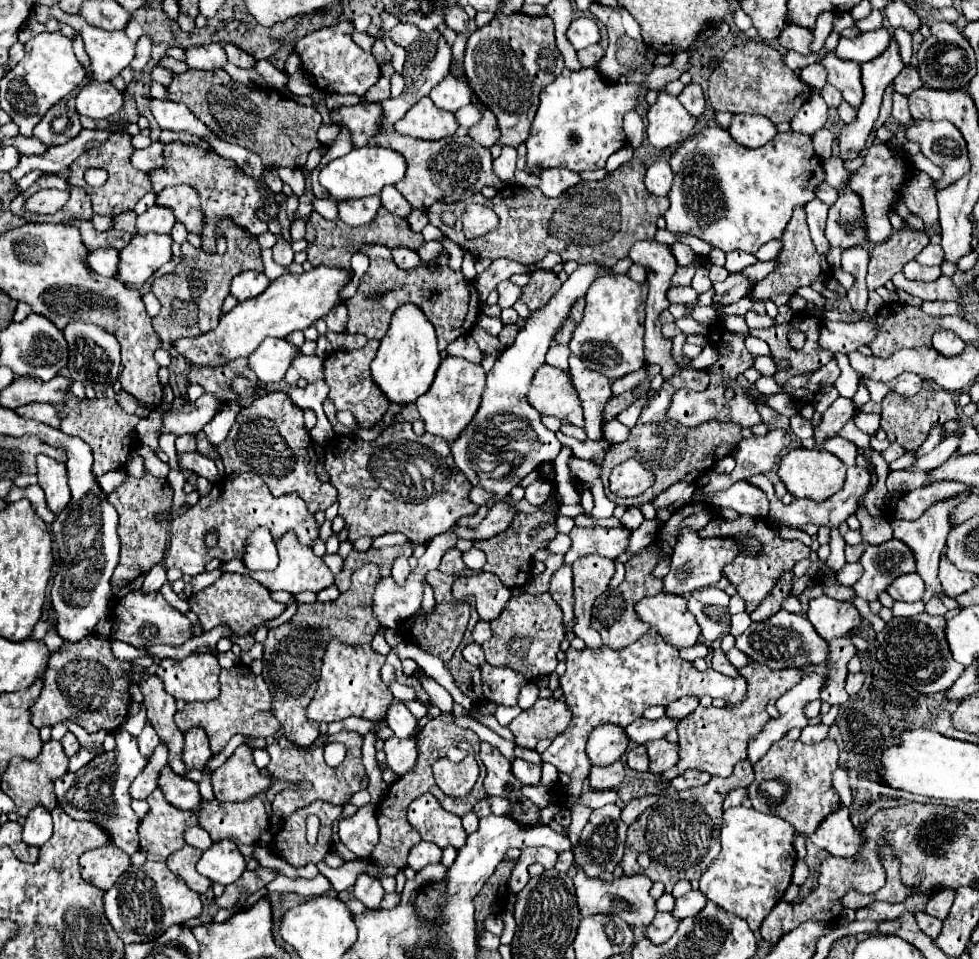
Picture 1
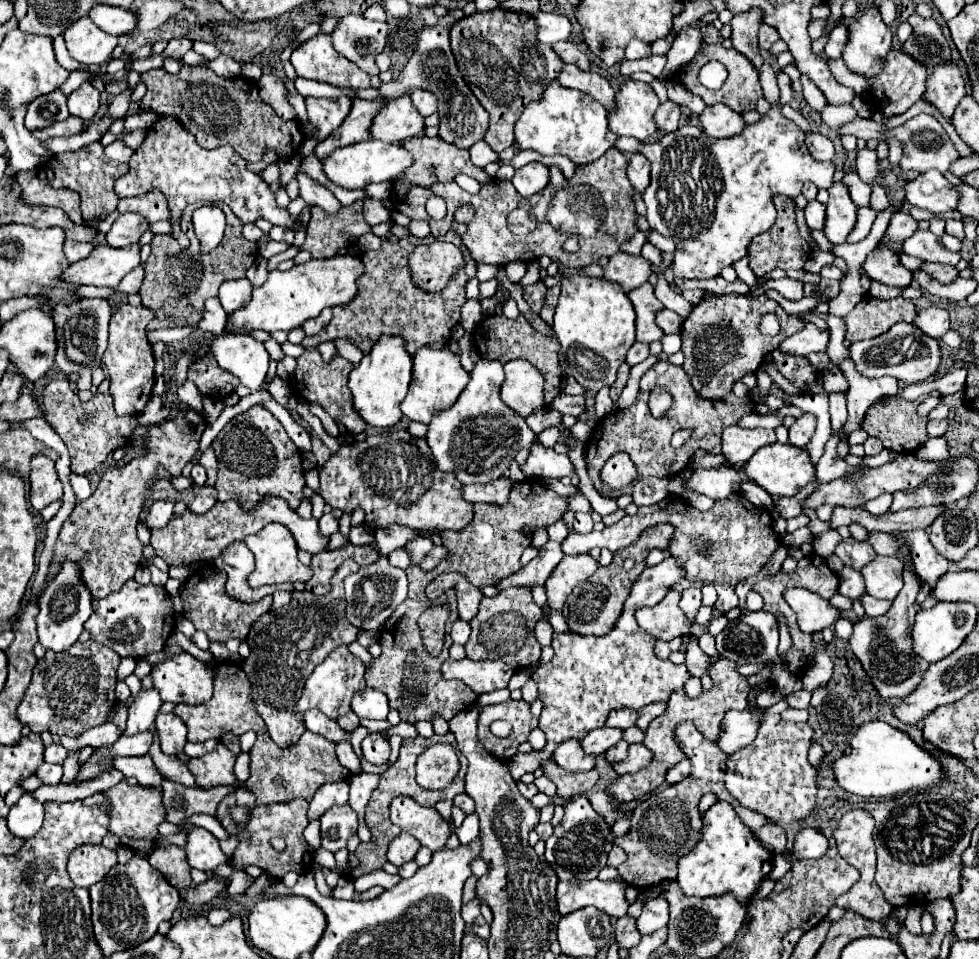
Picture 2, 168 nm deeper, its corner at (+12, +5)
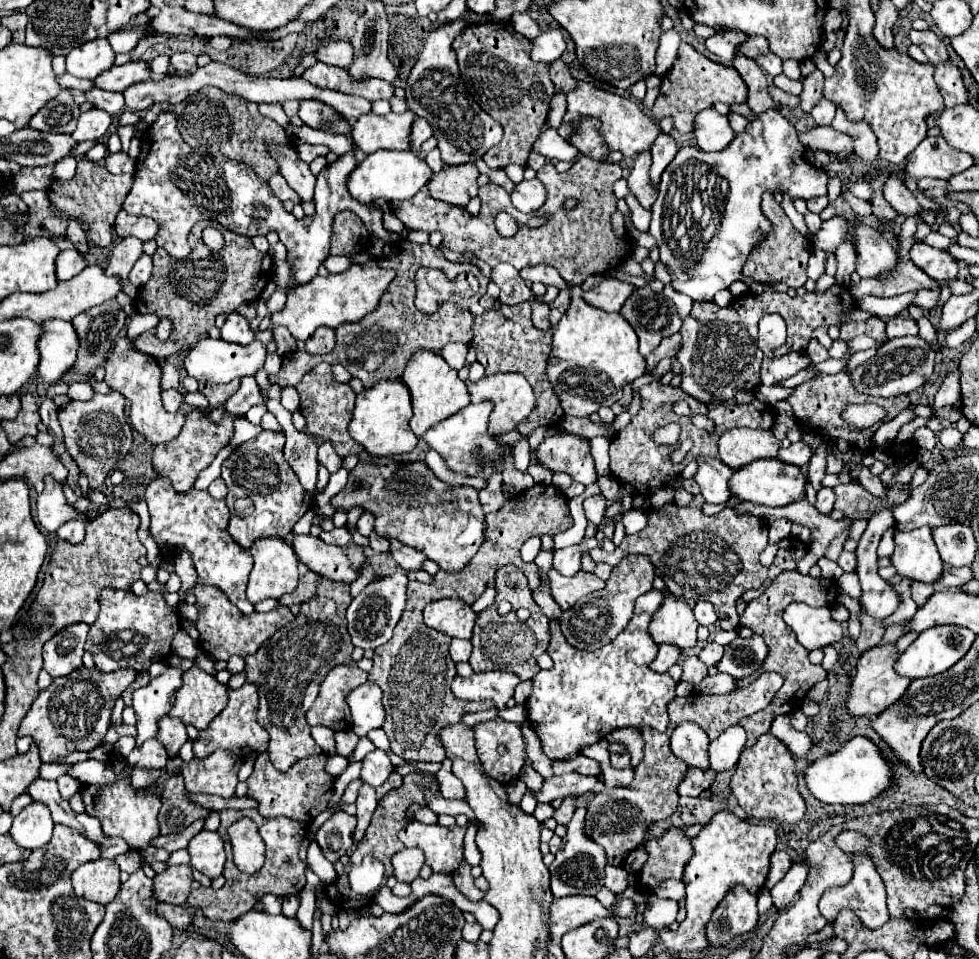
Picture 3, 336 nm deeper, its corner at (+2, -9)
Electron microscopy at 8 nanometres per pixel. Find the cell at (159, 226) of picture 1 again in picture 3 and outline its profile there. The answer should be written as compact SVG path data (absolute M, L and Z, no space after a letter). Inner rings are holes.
M128 236L128 238L122 238L114 248L112 248L112 254L110 254L110 262L108 262L108 268L106 268L106 274L110 276L120 276L124 280L124 292L128 296L136 296L138 294L138 288L134 284L128 282L128 272L132 270L132 266L136 264L136 260L144 254L142 250L142 242L134 236Z

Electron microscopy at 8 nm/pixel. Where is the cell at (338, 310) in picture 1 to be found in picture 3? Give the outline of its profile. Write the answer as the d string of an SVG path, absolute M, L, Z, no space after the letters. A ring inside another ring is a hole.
M318 328L314 336L306 342L306 352L310 354L328 354L336 346L336 330L334 328Z

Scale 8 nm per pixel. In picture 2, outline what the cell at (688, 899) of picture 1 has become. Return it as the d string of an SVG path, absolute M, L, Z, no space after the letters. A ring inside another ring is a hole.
M664 896L648 900L644 904L642 914L636 918L638 932L644 936L644 934L652 934L658 928L666 926L668 924L668 914L670 914L670 910L668 910L668 902L664 900Z

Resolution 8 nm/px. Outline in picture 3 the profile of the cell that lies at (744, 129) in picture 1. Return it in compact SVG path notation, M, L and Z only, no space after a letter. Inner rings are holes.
M708 108L698 114L694 136L704 152L720 152L734 140L736 134L726 116L716 114L714 108Z

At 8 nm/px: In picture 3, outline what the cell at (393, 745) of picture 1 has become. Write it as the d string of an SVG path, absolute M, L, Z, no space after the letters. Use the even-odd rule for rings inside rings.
M384 750L370 752L362 762L364 762L362 780L368 782L374 788L384 784L386 778L394 772L394 766L392 766L392 762L390 762L390 758L388 758L388 754Z

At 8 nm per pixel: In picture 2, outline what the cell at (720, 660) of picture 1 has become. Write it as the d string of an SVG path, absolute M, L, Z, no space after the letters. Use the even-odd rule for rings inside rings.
M690 640L688 644L686 644L686 668L688 668L688 672L692 674L692 676L702 676L702 674L706 674L708 670L710 670L710 662L708 662L708 656L700 650L700 646L698 646L698 640Z

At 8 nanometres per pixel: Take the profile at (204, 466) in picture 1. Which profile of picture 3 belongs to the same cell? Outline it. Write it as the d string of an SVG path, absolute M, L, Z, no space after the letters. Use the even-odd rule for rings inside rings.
M216 478L210 486L208 486L208 494L212 496L212 498L216 498L216 500L224 500L226 498L226 484L224 484L224 480L222 478Z

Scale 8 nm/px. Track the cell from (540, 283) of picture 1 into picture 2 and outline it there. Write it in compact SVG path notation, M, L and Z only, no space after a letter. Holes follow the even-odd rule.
M536 282L536 284L524 288L524 300L528 302L528 306L534 314L540 312L540 308L544 304L544 296L546 296L546 286L542 282Z

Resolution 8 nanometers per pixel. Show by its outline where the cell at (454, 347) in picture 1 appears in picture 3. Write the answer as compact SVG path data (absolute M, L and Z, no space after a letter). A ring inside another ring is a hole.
M494 374L494 376L484 376L478 382L470 382L468 390L472 394L472 402L482 402L490 398L494 402L494 412L490 414L490 430L494 434L506 434L516 430L516 426L526 420L532 410L536 408L536 394L530 382L522 374Z

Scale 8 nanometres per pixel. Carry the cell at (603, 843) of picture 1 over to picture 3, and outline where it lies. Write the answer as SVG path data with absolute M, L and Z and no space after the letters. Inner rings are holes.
M580 806L570 824L568 824L568 834L564 836L564 846L556 854L556 860L550 864L550 886L554 890L554 898L564 898L564 896L574 896L574 894L590 894L596 896L596 892L604 886L604 868L608 866L606 852L600 844L596 844L588 834L586 834L586 808Z

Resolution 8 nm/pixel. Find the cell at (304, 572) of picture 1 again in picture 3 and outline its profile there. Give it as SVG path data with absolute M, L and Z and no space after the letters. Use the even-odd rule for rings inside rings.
M264 538L262 542L254 542L254 546L250 546L250 554L254 558L254 568L250 572L250 582L248 582L248 590L246 590L246 596L250 602L256 604L266 598L280 598L280 596L296 590L298 578L300 578L298 556L286 540Z

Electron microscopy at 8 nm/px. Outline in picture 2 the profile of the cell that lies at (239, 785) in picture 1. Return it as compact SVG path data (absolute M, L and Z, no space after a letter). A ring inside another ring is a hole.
M218 744L210 754L188 760L188 770L194 774L200 788L214 788L224 784L234 784L236 776L232 772L236 756L224 746Z

